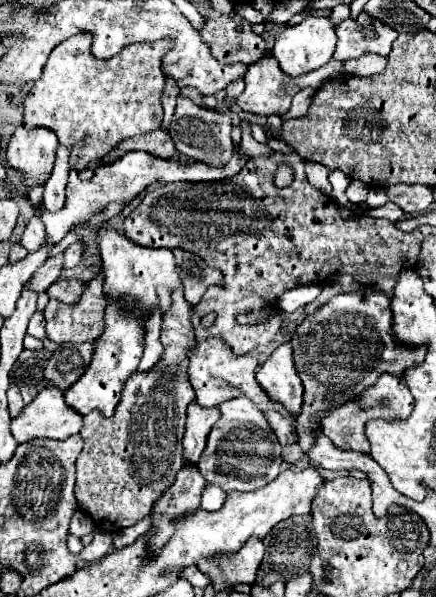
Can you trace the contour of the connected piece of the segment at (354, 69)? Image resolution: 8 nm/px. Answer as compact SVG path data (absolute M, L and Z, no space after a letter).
M372 54L344 62L344 70L356 76L374 76L374 74L380 74L386 66L388 66L386 56L372 56Z

